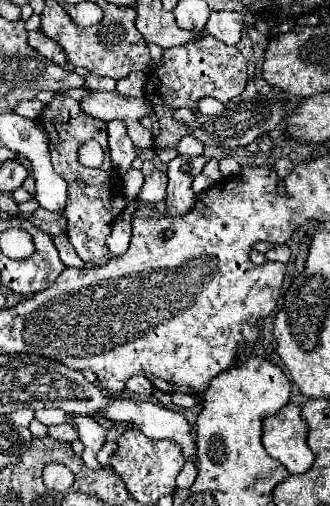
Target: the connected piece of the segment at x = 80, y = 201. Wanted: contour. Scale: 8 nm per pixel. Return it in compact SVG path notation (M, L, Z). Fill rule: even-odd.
M55 93L53 101L45 105L41 123L49 133L49 145L51 145L51 163L55 173L59 173L67 185L69 185L69 203L65 207L67 217L67 237L71 245L75 247L77 255L89 263L99 261L109 255L109 249L105 245L107 235L111 233L113 221L119 217L119 213L125 207L125 195L121 191L121 181L117 175L113 175L113 165L109 155L105 155L105 161L99 169L85 169L77 161L77 147L89 139L95 139L101 143L103 151L107 153L107 123L83 113L81 103L71 99L65 93Z

